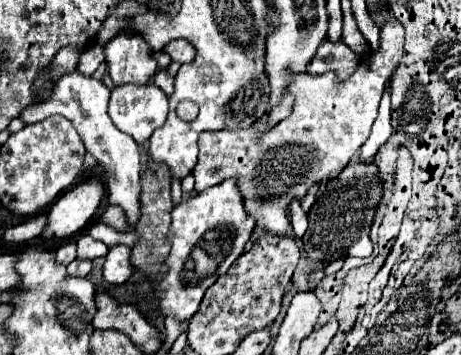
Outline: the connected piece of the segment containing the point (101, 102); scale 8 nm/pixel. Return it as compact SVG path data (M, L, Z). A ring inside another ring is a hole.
M72 71L56 81L56 85L46 101L24 107L20 113L20 119L24 123L38 123L52 115L62 115L62 117L70 119L74 123L78 135L84 141L86 151L92 153L94 157L98 157L98 161L100 161L106 189L108 189L108 201L112 201L124 209L130 229L132 229L132 225L136 223L136 217L140 217L140 207L138 207L140 153L138 153L138 143L132 137L128 137L126 133L122 133L108 117L108 103L110 103L110 89L102 81L98 81L94 77L84 77L76 71Z

